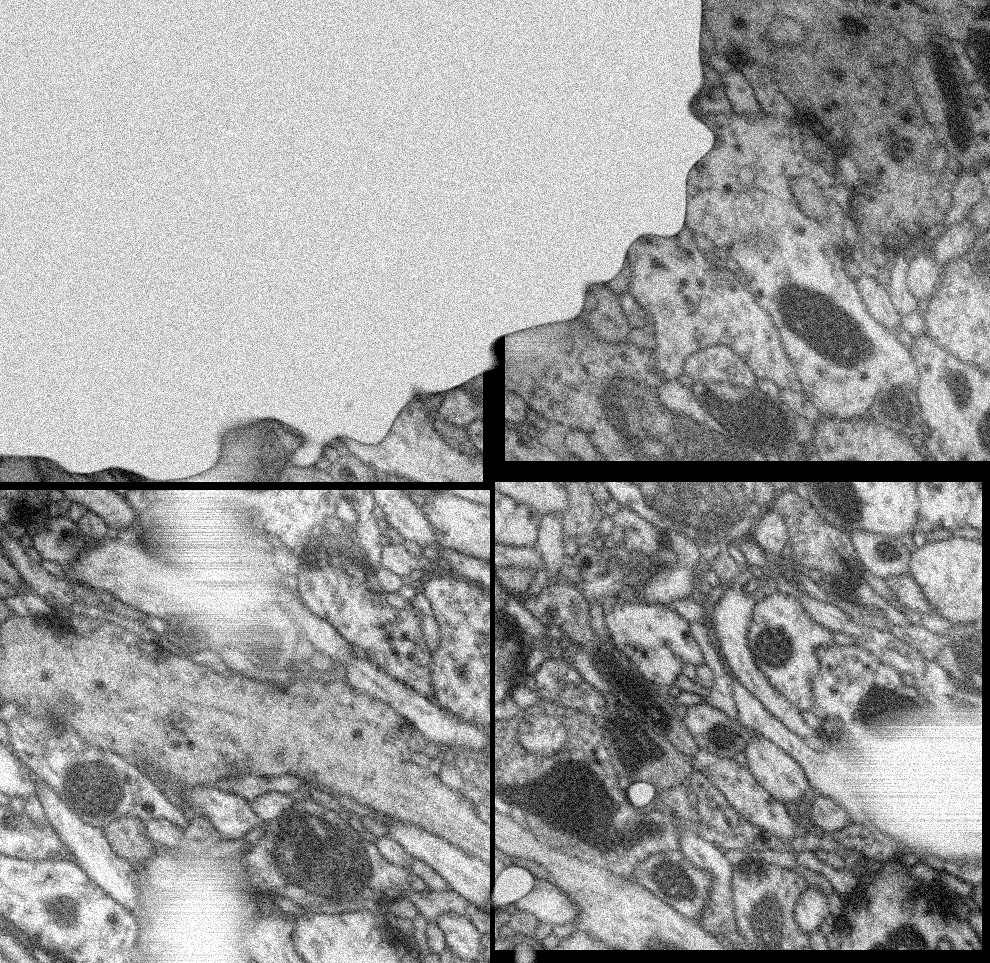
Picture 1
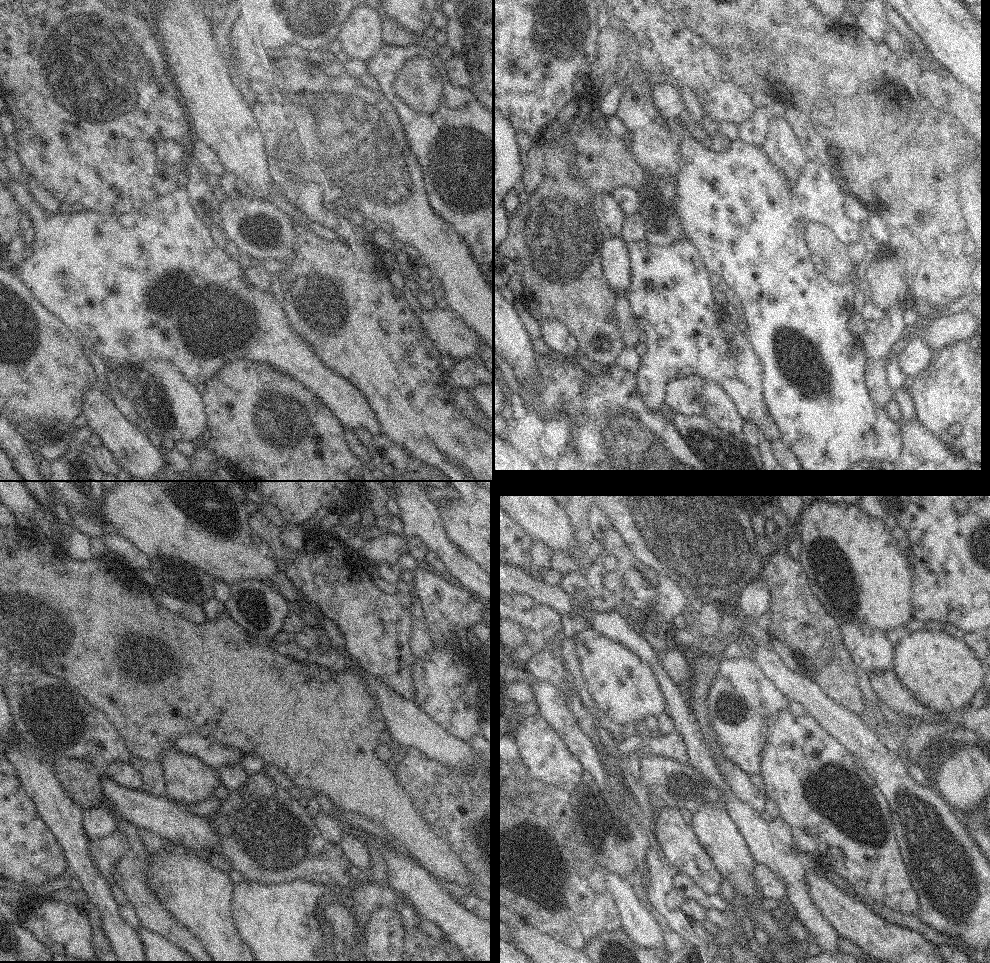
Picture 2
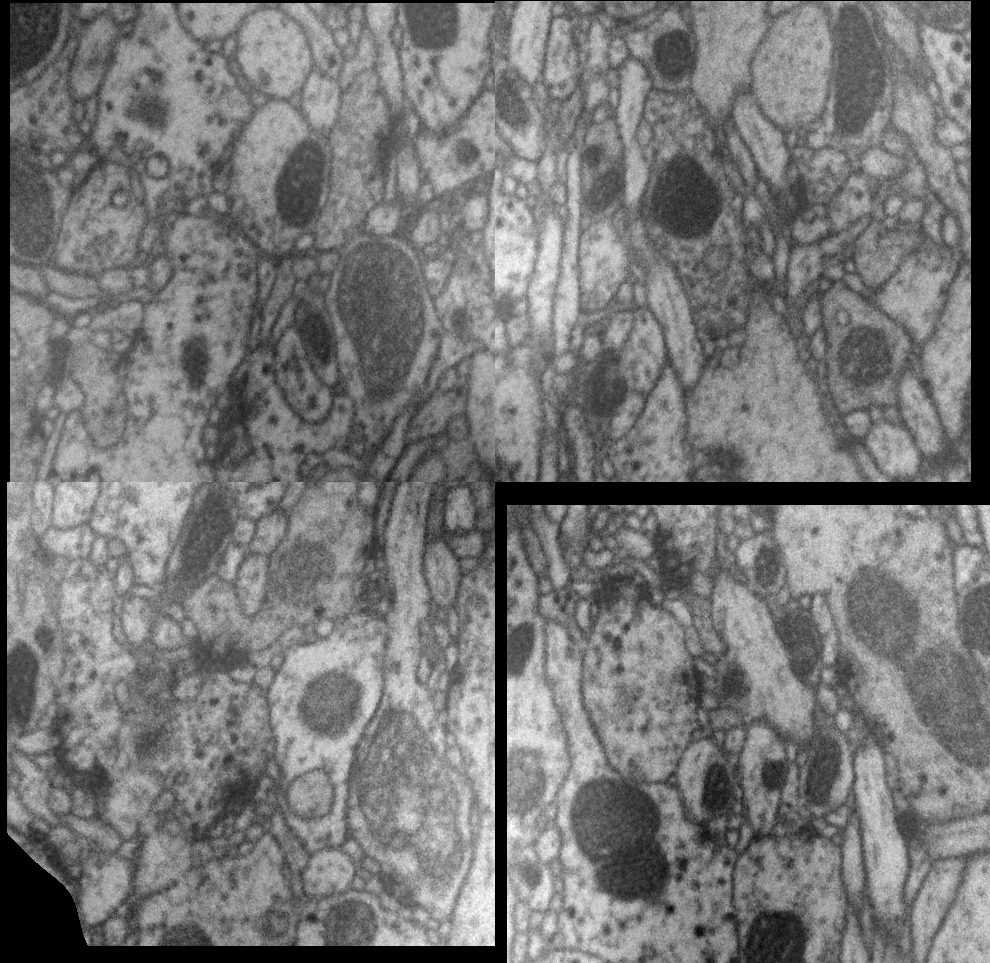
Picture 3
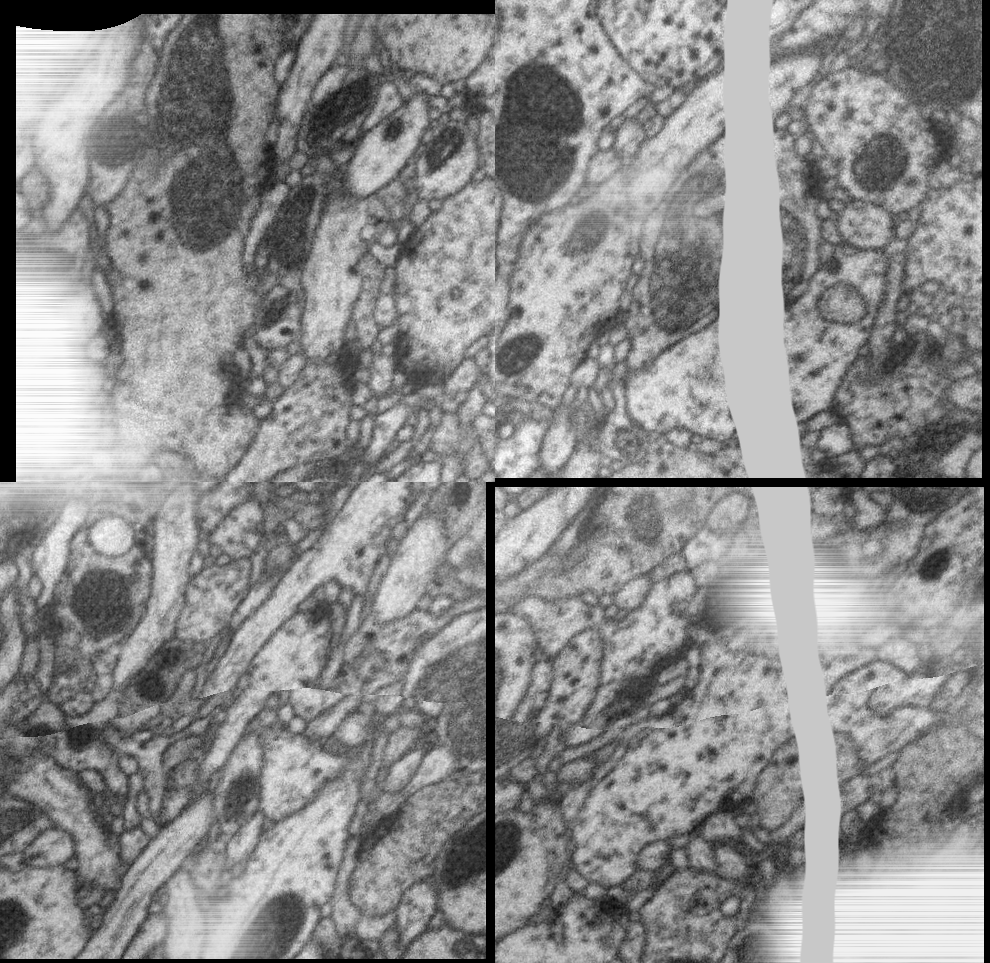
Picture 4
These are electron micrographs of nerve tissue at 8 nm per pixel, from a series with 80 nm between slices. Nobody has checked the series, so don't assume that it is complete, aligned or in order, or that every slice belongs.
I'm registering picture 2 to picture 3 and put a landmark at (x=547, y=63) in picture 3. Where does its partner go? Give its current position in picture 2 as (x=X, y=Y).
(x=699, y=847)

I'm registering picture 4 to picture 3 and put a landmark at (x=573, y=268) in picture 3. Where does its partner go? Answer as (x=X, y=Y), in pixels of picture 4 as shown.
(x=241, y=608)

